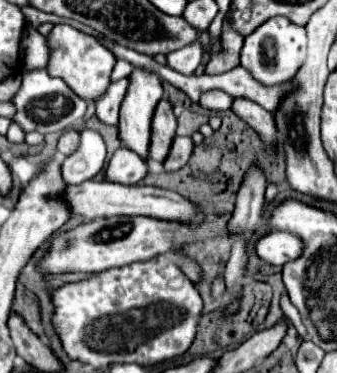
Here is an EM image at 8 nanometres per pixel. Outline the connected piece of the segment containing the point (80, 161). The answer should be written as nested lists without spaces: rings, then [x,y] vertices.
[[[93,129],[79,131],[79,149],[63,161],[63,179],[69,185],[81,185],[93,179],[105,165],[105,143]]]

